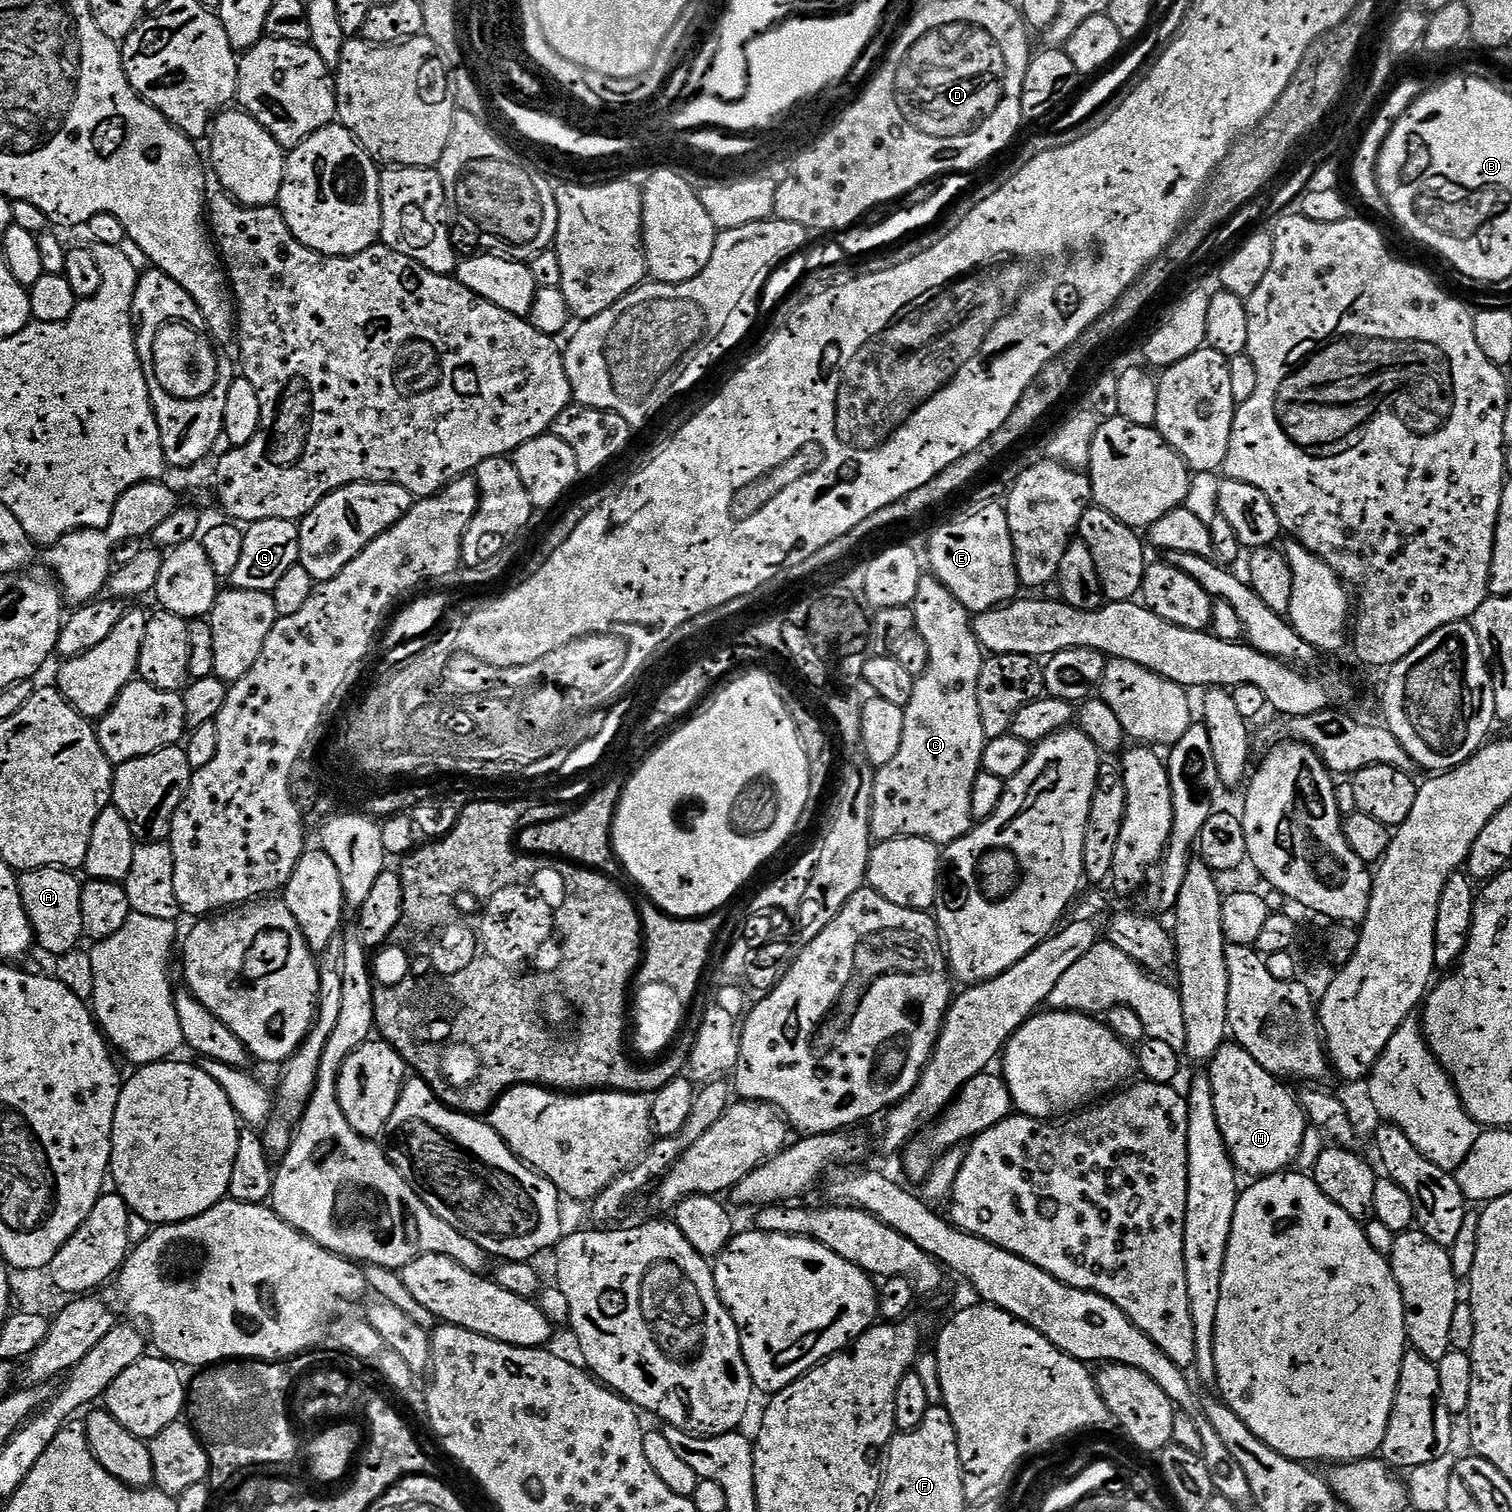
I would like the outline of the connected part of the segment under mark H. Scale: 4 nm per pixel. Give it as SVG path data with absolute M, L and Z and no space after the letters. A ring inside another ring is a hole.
M1225 1042L1212 1055L1210 1079L1214 1110L1228 1155L1241 1173L1263 1178L1283 1173L1297 1163L1304 1144L1306 1117L1301 1105L1241 1044Z

